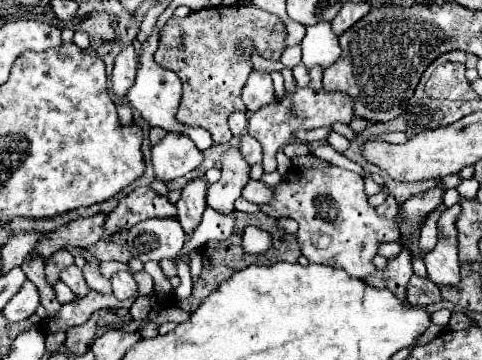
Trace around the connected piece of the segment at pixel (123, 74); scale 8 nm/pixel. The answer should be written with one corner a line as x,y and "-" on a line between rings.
128,46
116,56
112,72
112,90
118,98
124,98
126,92
134,86
134,76
136,76
136,52
134,46

